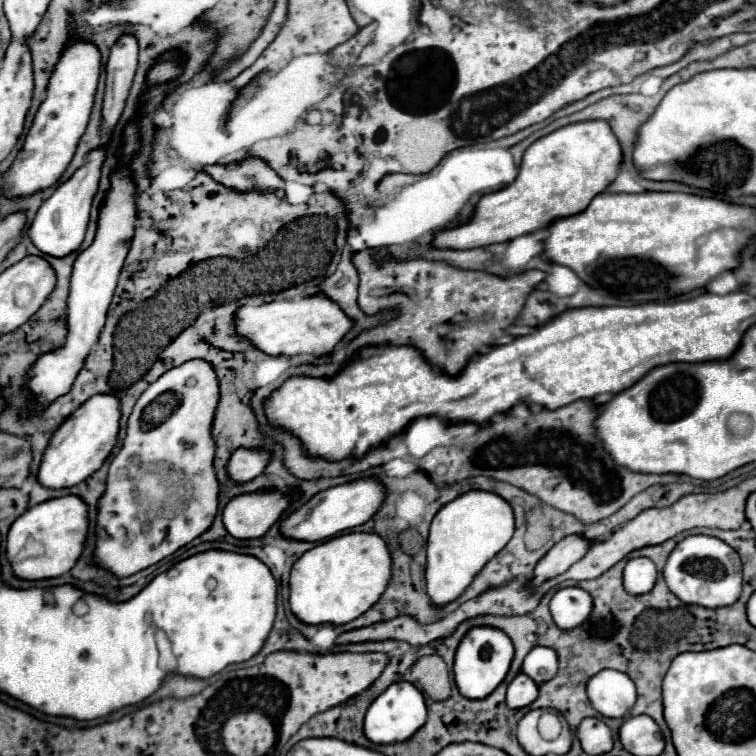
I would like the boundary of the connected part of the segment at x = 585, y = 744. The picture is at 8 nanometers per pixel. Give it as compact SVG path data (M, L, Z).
M588 717L580 723L578 731L576 731L580 743L582 743L582 749L588 753L588 755L602 755L602 753L608 753L614 745L614 737L612 737L612 729L600 721L600 719L594 719L594 717Z

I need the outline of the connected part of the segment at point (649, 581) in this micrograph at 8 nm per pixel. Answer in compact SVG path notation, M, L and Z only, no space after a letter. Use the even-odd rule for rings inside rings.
M646 557L630 559L624 567L624 589L630 595L644 595L654 587L656 577L658 577L656 565L650 559Z

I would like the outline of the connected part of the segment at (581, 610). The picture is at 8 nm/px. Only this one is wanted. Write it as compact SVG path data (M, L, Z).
M580 587L560 589L550 601L552 619L564 631L580 627L590 617L590 611L592 611L592 597Z

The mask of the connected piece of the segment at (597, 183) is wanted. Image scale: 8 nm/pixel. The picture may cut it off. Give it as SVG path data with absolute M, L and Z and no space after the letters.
M604 121L572 123L556 129L554 133L532 143L520 165L520 173L508 187L482 195L472 219L464 225L442 229L432 237L436 249L474 249L492 243L506 243L514 237L544 229L544 223L552 223L560 215L576 215L588 207L592 195L602 193L608 183L620 171L622 151L616 135L608 131Z

